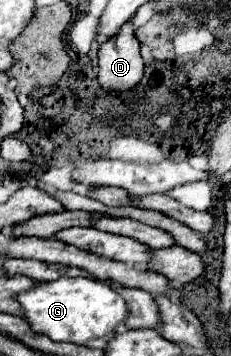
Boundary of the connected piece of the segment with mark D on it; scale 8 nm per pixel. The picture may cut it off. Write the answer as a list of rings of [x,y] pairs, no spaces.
[[[129,20],[99,48],[99,82],[109,92],[123,92],[133,88],[141,76],[143,58],[139,56],[139,40]]]

